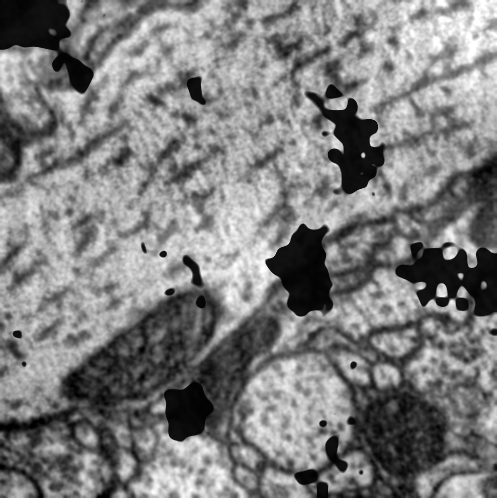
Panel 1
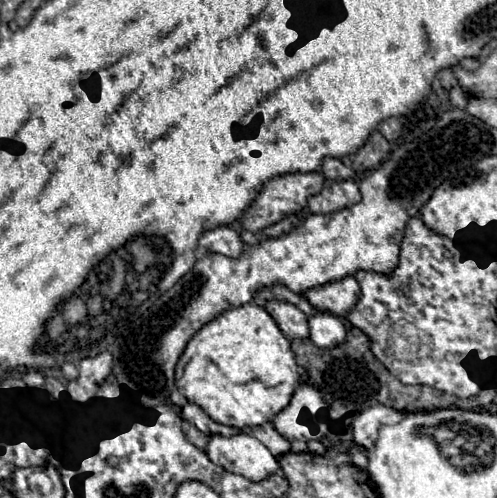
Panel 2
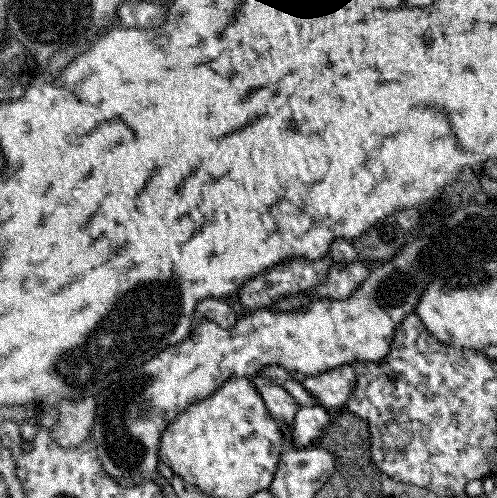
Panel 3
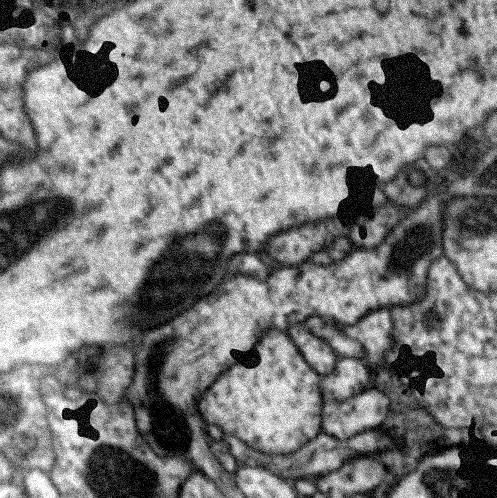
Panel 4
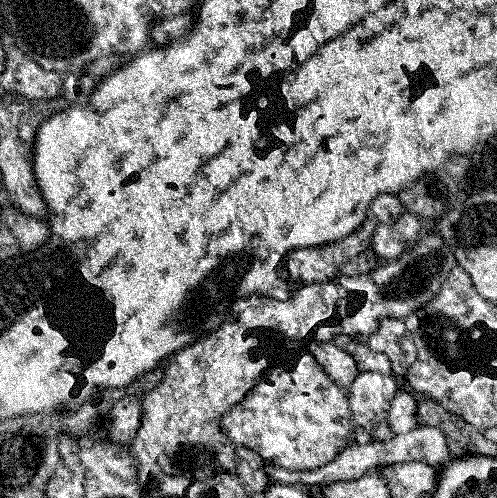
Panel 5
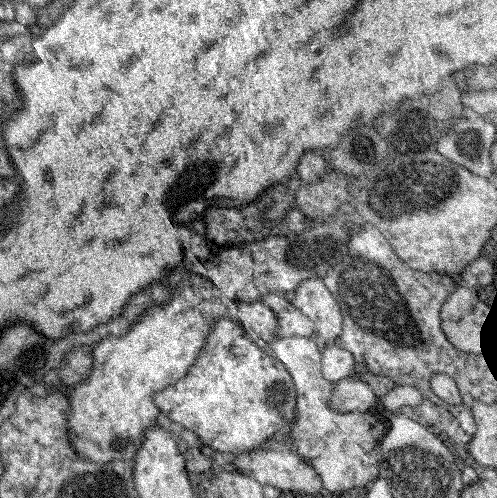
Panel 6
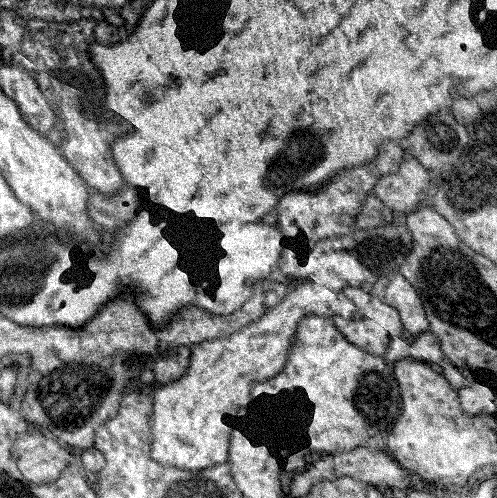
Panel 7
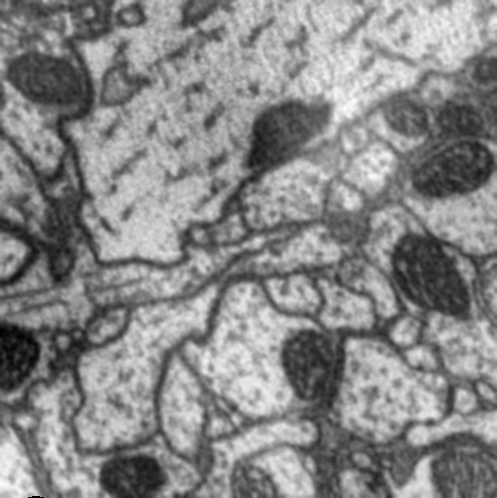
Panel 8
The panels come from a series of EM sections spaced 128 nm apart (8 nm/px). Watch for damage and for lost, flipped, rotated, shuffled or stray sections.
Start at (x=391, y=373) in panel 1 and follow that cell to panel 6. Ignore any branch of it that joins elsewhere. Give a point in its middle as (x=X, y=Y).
(x=346, y=460)

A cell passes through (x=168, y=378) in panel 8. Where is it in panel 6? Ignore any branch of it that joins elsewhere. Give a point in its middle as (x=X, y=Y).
(x=161, y=479)

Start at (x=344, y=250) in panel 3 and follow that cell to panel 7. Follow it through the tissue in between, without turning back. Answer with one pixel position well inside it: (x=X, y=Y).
(x=390, y=156)

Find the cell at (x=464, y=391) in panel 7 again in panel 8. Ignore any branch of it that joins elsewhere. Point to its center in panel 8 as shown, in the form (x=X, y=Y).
(x=422, y=356)

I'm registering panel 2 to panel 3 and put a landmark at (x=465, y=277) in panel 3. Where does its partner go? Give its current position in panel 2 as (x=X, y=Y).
(x=458, y=175)

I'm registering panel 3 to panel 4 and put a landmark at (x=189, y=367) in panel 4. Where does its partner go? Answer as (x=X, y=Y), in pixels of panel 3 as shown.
(x=150, y=409)

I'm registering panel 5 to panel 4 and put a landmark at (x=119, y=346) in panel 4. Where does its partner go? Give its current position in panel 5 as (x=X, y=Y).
(x=126, y=396)

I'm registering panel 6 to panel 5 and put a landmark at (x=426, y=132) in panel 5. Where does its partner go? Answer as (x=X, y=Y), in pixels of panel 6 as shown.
(x=353, y=95)

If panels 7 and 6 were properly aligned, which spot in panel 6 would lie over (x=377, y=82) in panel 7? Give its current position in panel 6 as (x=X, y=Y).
(x=301, y=86)

